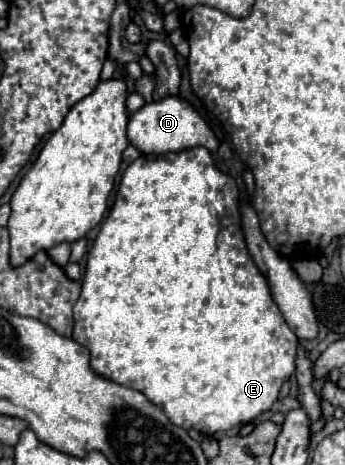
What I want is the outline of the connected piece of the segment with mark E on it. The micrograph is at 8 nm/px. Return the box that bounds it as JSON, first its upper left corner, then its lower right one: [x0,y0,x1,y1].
[73,147,297,435]

